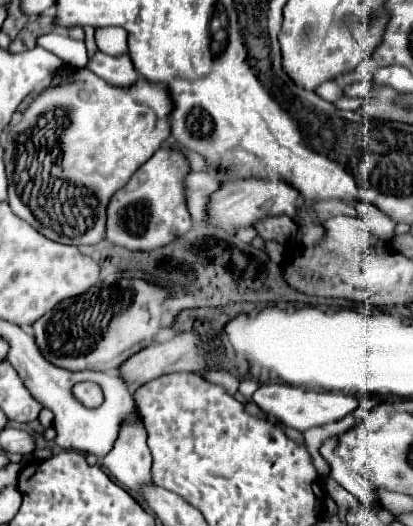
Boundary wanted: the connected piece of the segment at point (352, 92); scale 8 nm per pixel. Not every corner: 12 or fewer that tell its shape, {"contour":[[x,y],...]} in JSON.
{"contour":[[353,83],[343,87],[345,97],[371,93],[371,83]]}

